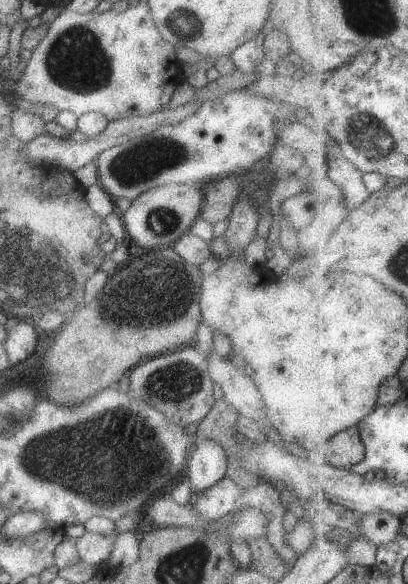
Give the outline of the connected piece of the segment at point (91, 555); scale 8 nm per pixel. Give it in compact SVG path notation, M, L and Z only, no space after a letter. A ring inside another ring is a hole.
M86 532L82 537L77 538L77 550L82 562L97 568L100 563L108 561L117 536L116 533L101 535Z

